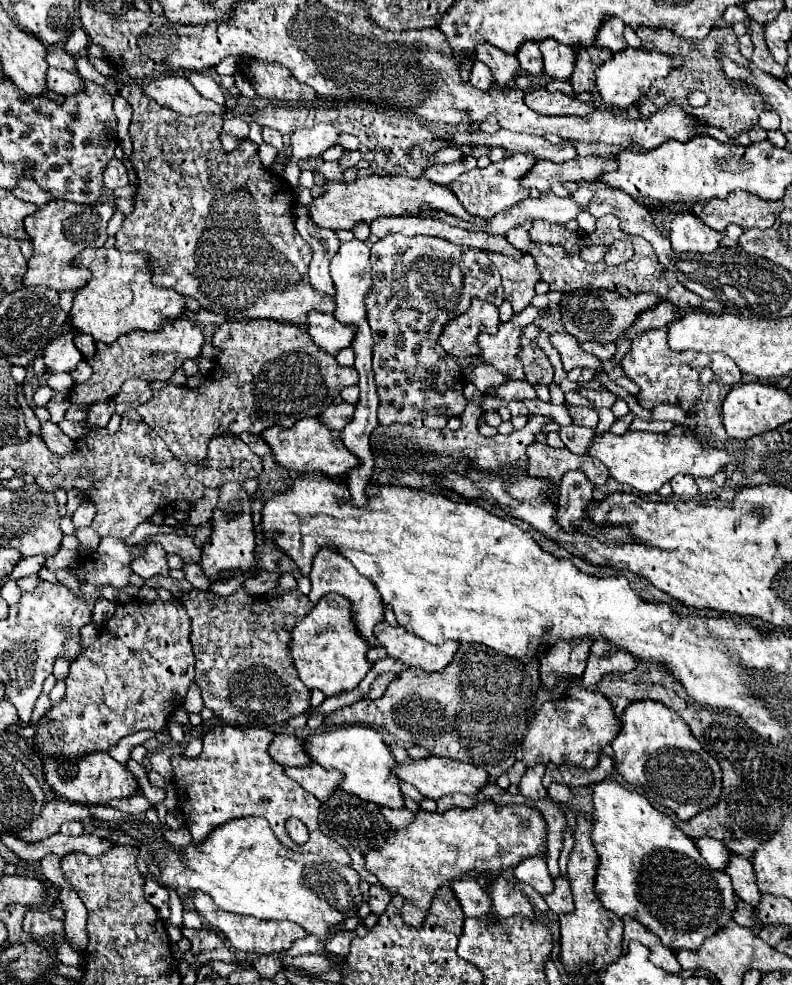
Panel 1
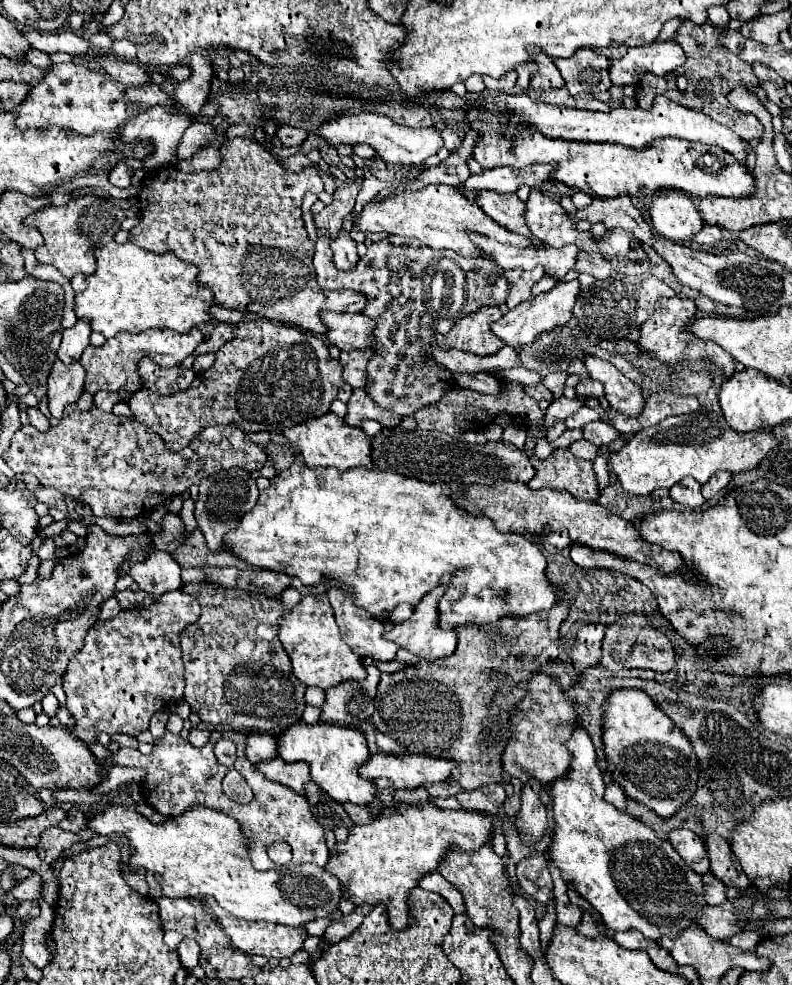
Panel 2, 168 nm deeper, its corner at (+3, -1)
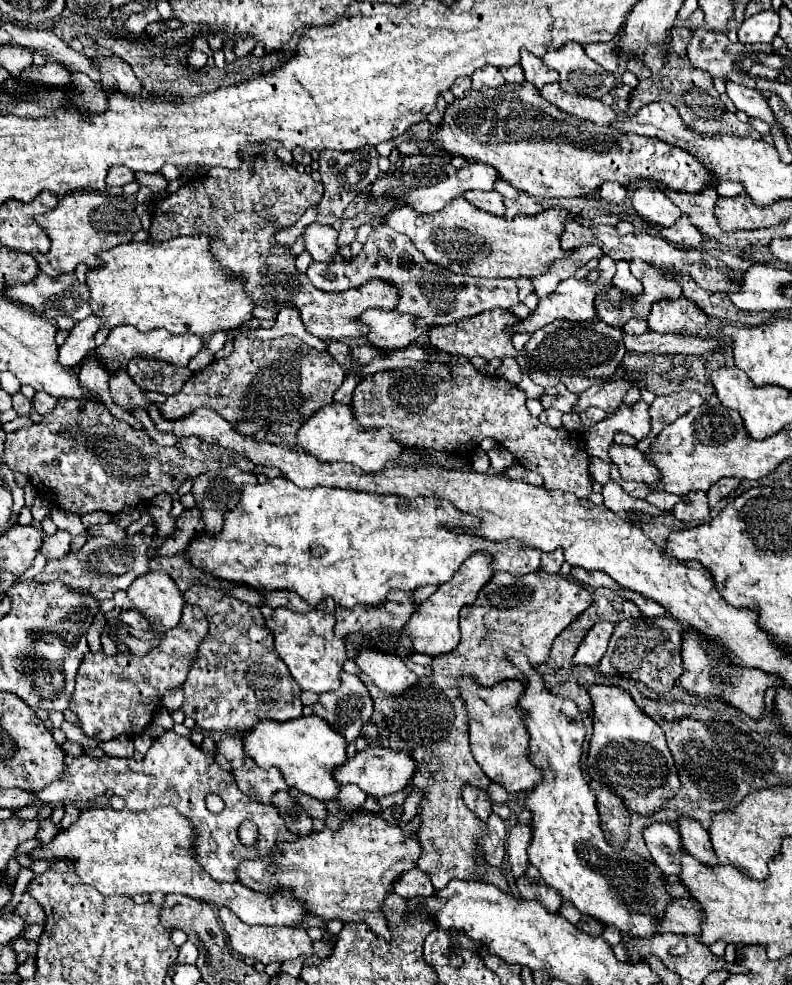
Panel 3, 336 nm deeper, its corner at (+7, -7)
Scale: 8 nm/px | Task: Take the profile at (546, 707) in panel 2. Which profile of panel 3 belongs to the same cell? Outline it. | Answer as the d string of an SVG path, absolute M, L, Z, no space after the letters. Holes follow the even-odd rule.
M463 678L459 682L461 696L469 710L469 742L475 762L497 784L503 784L507 792L529 792L541 782L541 770L529 760L529 734L525 732L525 712L517 708L525 684L519 680L503 680L497 686L483 688L473 680Z

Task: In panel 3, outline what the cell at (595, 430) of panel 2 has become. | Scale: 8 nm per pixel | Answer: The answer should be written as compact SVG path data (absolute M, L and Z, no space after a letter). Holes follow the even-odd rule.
M611 444L609 448L611 464L619 468L623 480L637 480L637 482L653 482L659 478L659 472L653 464L649 464L643 454L635 446L625 444Z

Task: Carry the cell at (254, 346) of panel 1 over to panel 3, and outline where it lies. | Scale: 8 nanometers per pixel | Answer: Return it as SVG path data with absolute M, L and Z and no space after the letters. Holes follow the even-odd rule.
M237 336L231 356L215 360L199 370L197 378L189 378L177 394L157 404L157 408L167 420L181 420L197 408L213 408L237 432L253 436L259 430L269 432L273 424L305 422L305 418L333 402L333 394L343 378L345 374L331 354L323 356L323 352L307 346L295 336L277 340Z

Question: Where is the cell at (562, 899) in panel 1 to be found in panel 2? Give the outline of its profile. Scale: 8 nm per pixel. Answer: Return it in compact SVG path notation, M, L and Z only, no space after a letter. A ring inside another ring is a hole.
M557 906L557 920L559 924L565 926L577 926L581 922L581 908L565 908L565 906Z

